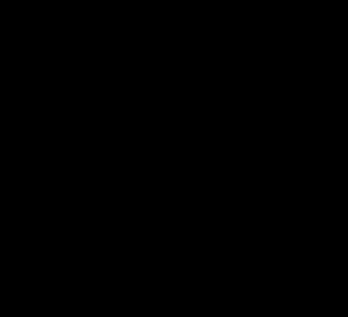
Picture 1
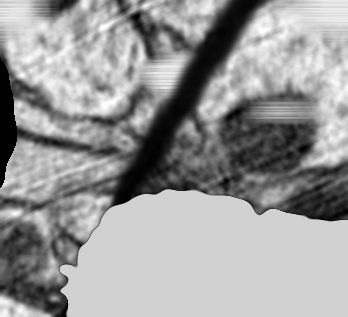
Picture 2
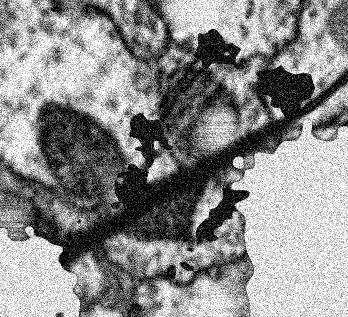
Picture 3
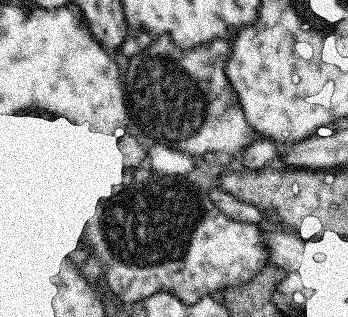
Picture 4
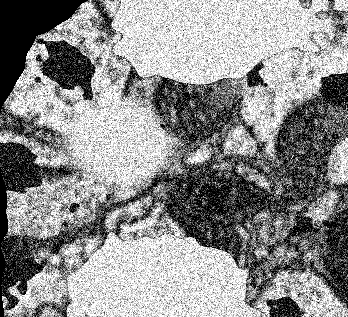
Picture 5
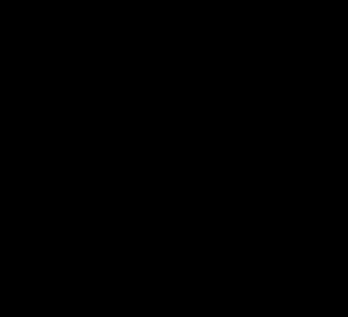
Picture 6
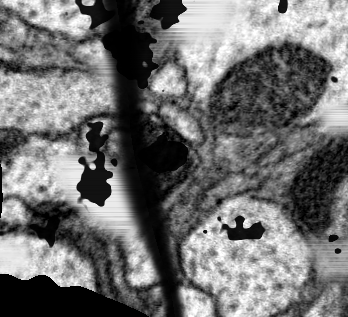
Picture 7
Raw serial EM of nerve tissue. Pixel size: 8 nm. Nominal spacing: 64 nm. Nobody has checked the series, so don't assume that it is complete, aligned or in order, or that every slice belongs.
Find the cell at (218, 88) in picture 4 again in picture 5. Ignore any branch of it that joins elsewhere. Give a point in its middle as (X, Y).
(182, 92)

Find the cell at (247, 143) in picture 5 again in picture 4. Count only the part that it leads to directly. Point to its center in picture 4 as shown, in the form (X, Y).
(128, 154)

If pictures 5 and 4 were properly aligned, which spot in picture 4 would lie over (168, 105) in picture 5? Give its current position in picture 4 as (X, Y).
(195, 107)

